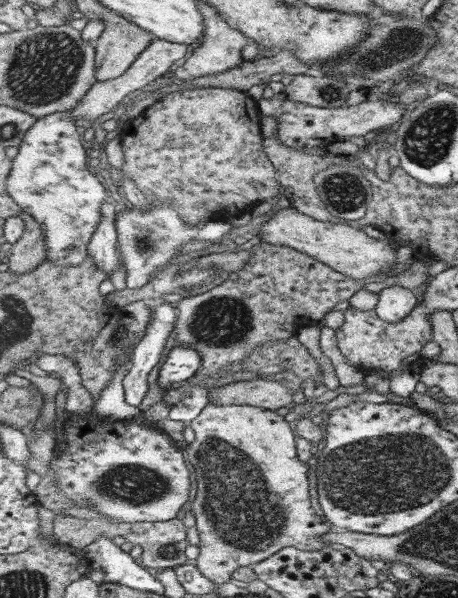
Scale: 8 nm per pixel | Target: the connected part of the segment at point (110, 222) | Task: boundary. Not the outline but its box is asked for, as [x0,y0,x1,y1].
[89,200,120,274]

